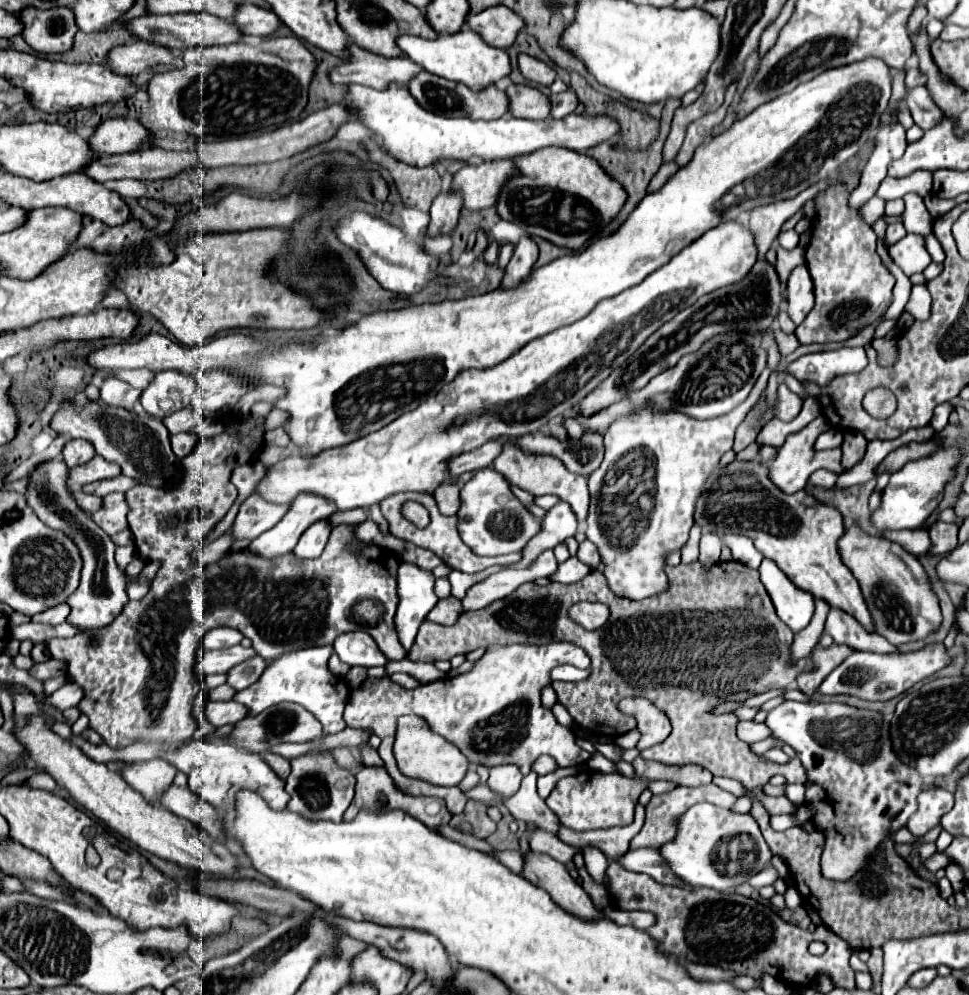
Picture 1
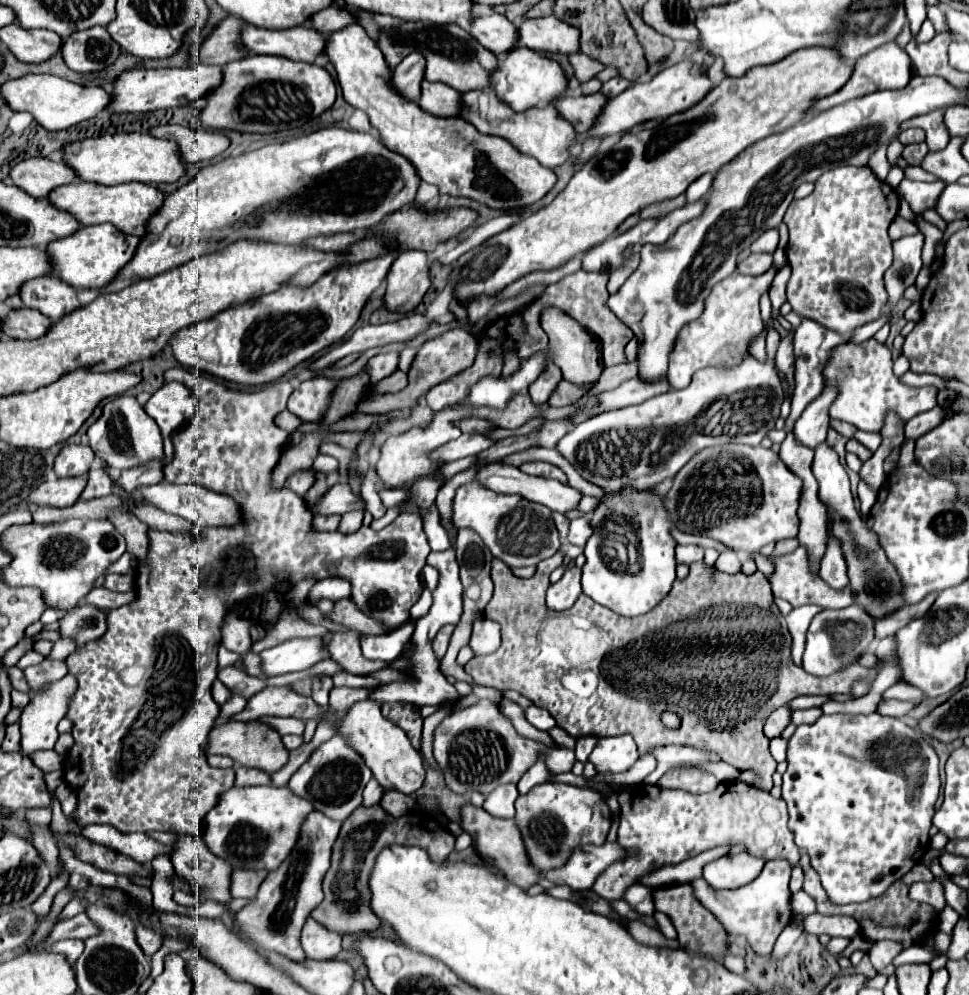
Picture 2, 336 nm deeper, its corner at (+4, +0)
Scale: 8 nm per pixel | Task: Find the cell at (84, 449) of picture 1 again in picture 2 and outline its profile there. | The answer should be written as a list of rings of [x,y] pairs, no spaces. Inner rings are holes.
[[[69,444],[55,458],[55,474],[59,478],[85,476],[93,464],[93,458],[95,456],[93,456],[93,450],[89,450],[89,446]]]

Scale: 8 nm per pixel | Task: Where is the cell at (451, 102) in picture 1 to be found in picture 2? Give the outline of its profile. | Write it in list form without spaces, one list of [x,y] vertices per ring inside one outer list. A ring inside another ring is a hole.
[[[471,90],[461,96],[463,108],[461,108],[461,118],[471,122],[481,134],[491,134],[509,140],[521,154],[527,154],[535,160],[539,160],[541,166],[555,168],[561,166],[563,162],[569,160],[571,148],[577,142],[577,132],[571,122],[559,116],[555,106],[545,106],[545,108],[533,108],[525,112],[515,112],[507,102],[499,100],[493,90]]]

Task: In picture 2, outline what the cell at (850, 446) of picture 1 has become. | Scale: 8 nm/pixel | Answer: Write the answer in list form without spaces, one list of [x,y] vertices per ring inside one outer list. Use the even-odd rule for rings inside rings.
[[[849,440],[847,442],[847,452],[853,452],[853,454],[857,454],[863,462],[865,460],[869,460],[871,458],[871,452],[861,444],[861,442],[857,442],[857,440]]]

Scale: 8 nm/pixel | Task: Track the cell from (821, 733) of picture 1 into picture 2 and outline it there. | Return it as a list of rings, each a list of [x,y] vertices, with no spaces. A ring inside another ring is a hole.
[[[833,714],[833,716],[821,716],[815,724],[801,724],[797,726],[795,734],[789,740],[789,750],[787,750],[787,772],[783,774],[783,800],[787,802],[787,812],[789,812],[789,830],[793,832],[795,844],[803,848],[809,858],[811,866],[821,878],[821,884],[827,892],[827,898],[831,904],[843,906],[843,904],[853,904],[853,902],[867,902],[871,898],[881,896],[897,878],[905,876],[913,864],[917,864],[923,854],[929,850],[929,828],[931,820],[935,814],[935,802],[939,796],[939,758],[935,754],[935,748],[919,736],[913,728],[903,724],[897,718],[891,716],[881,716],[881,714],[869,714],[869,716],[849,716],[849,714]]]

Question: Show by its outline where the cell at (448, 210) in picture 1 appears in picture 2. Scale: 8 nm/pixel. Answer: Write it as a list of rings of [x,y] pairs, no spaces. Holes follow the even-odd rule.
[[[401,252],[387,274],[387,290],[383,296],[389,312],[407,314],[417,308],[429,288],[429,266],[425,252]]]

